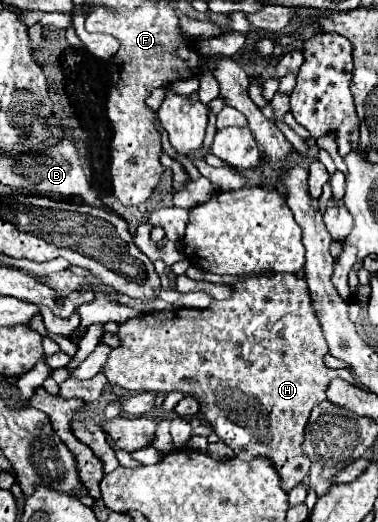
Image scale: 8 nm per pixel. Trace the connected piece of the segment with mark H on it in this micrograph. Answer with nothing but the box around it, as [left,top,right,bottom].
[103,274,357,492]

